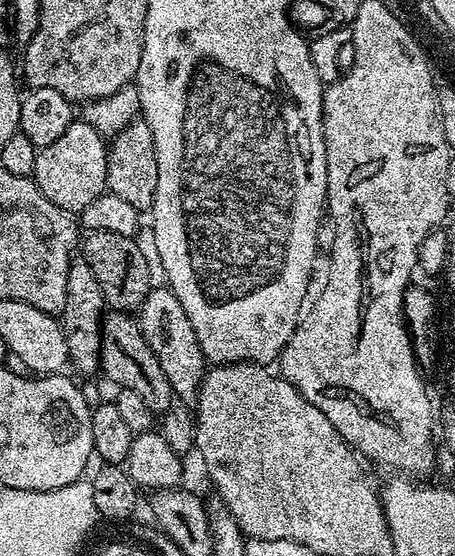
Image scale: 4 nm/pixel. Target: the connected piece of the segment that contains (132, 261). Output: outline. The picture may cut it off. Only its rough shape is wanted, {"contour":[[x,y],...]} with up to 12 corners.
{"contour":[[85,234],[82,258],[112,311],[135,312],[153,285],[133,237]]}

